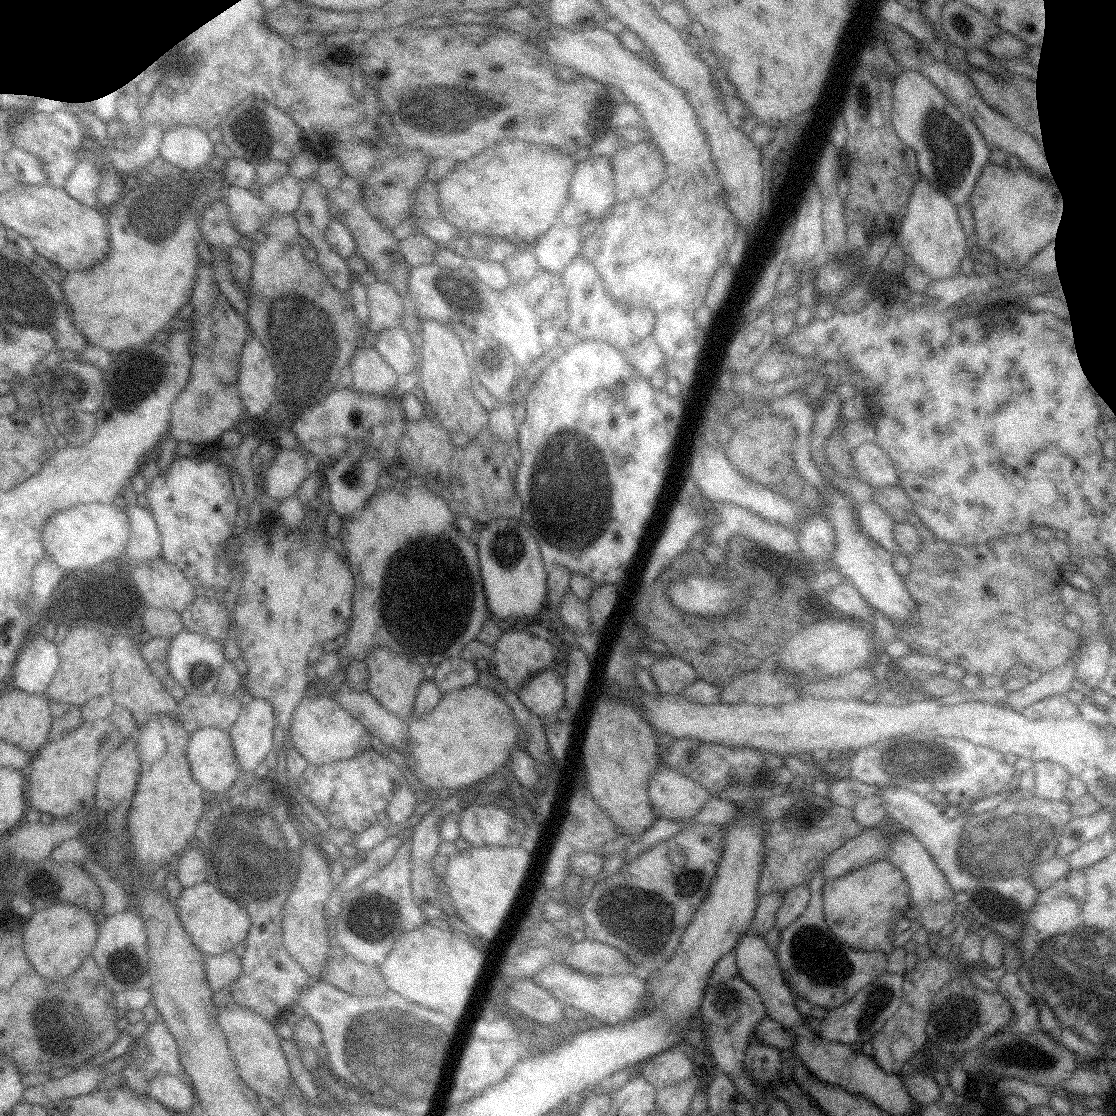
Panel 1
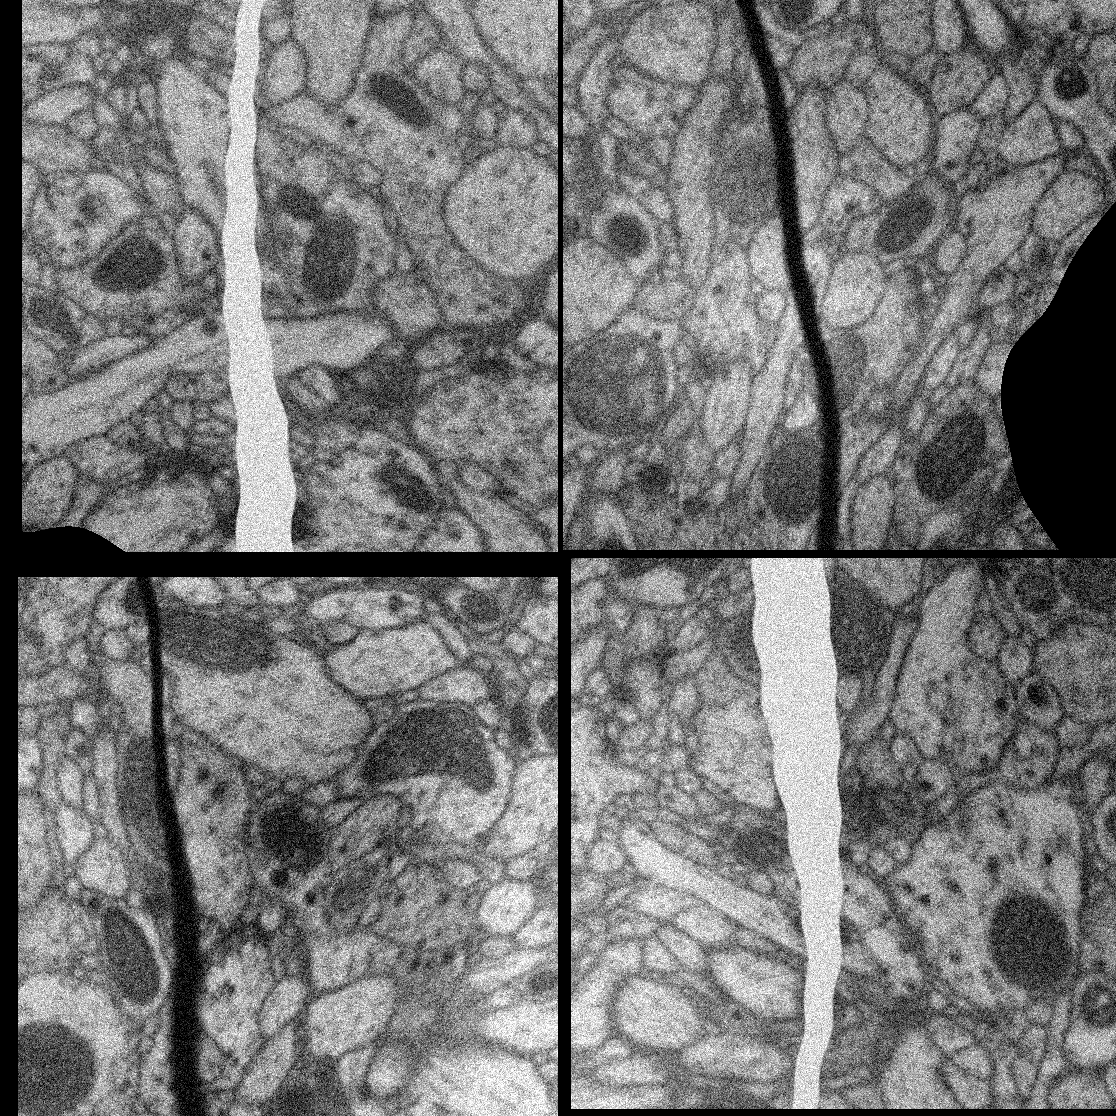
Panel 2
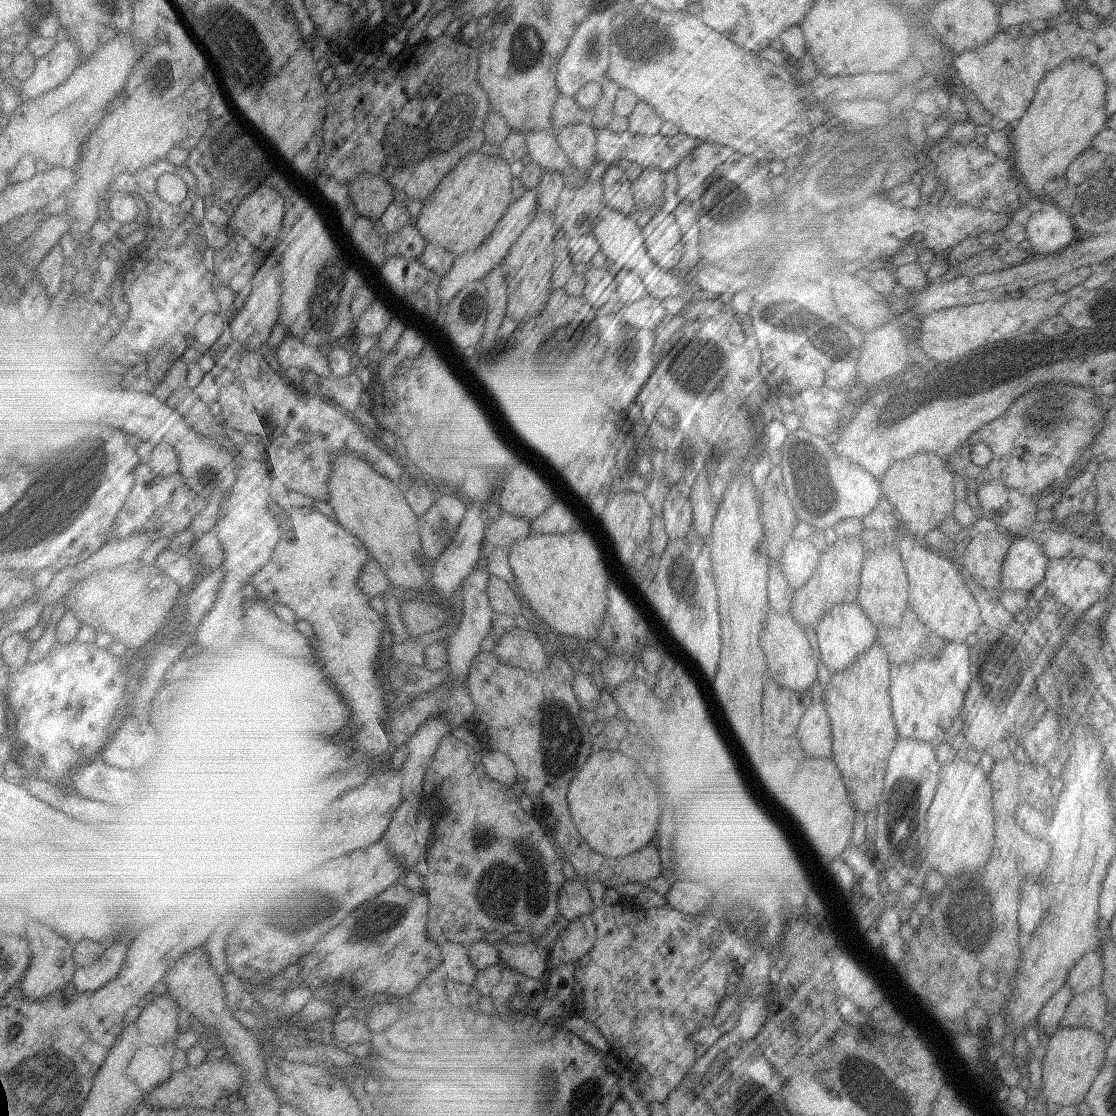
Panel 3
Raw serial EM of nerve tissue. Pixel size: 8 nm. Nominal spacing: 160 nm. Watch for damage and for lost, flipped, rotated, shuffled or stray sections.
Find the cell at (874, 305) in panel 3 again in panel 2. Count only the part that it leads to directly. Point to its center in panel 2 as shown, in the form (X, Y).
(285, 1001)

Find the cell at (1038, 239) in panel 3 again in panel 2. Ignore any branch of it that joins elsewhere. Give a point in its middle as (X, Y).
(506, 907)

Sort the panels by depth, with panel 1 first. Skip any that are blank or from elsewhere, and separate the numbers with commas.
1, 2, 3

